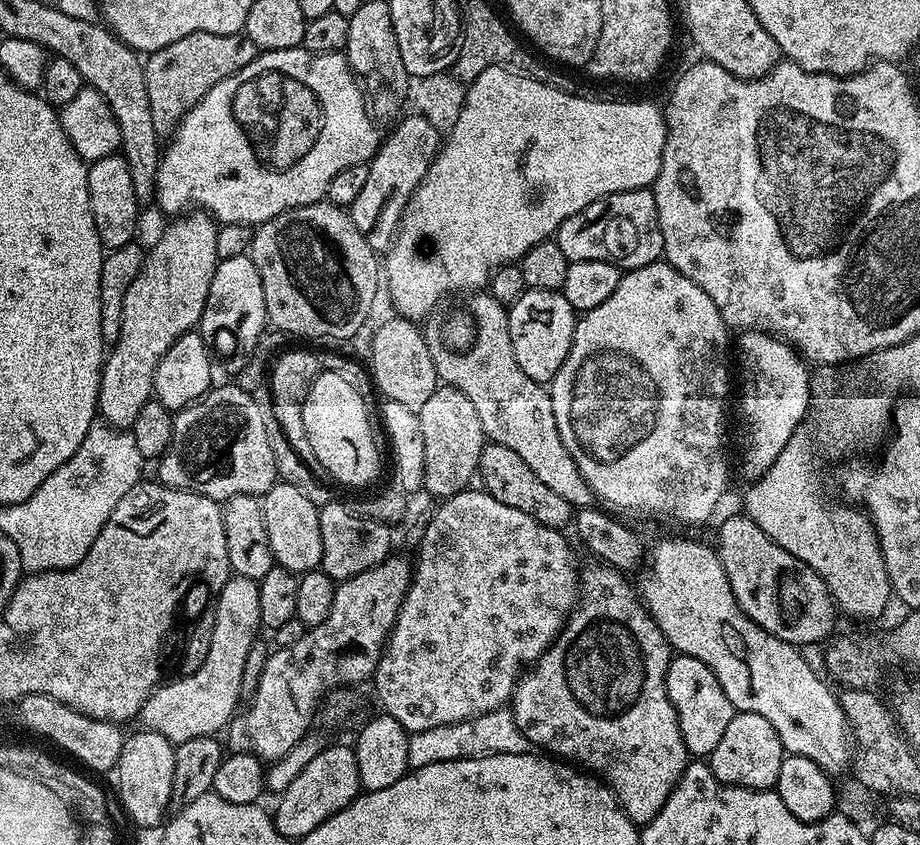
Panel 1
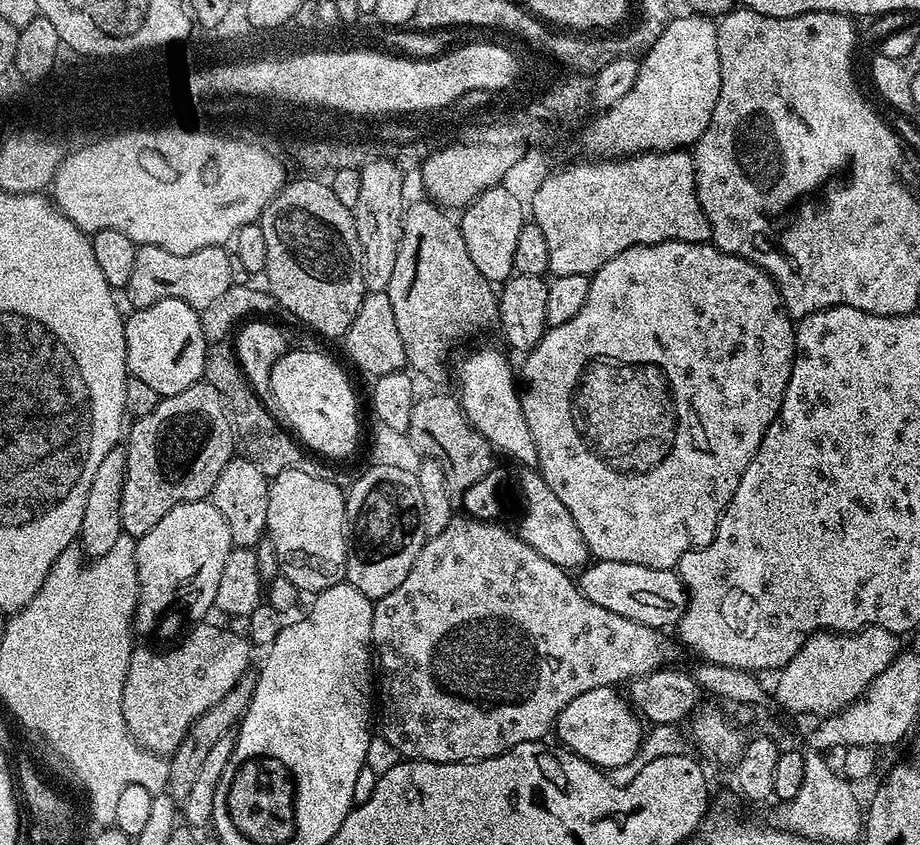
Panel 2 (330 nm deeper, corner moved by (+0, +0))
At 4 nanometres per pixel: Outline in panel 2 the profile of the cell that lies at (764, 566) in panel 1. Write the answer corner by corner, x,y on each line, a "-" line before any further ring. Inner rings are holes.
596,560
579,573
578,583
580,593
590,598
590,602
603,606
614,614
622,614
622,618
642,622
642,626
651,628
668,630
671,624
672,627
679,625
688,605
688,592
680,580
680,573
671,568
651,568
634,566
634,562

